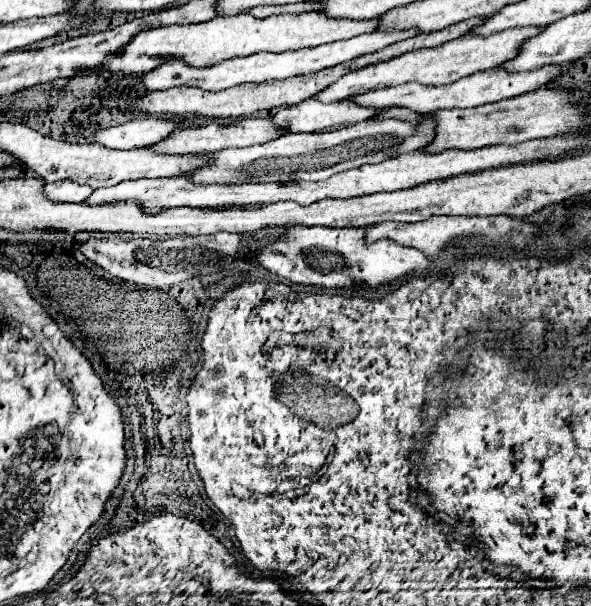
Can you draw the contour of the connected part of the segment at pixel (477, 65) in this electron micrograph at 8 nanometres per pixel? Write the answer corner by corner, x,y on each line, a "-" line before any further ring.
544,27
508,29
508,31
502,31
502,33
496,33
496,35
488,35
488,37
468,35
468,37
448,41
448,43
444,43
440,47
434,47
434,49
410,51
410,53
404,53
396,59
382,61
382,63
376,63
376,65
368,65
364,69
352,71
352,73
344,75
334,85
326,87
324,91
320,91
314,97
324,101
324,103
332,103
332,101
338,101
338,99
346,99
346,97
352,97
352,95
362,95
362,93
392,87
392,85
402,85
402,83
408,83
408,81
416,81
416,83
422,83
422,85
448,85
448,83
454,83
454,81
458,81
466,75
472,75
476,71
486,71
486,69
492,69
492,67
500,67
504,61
516,57
520,47
532,35
538,35
540,31
544,31

